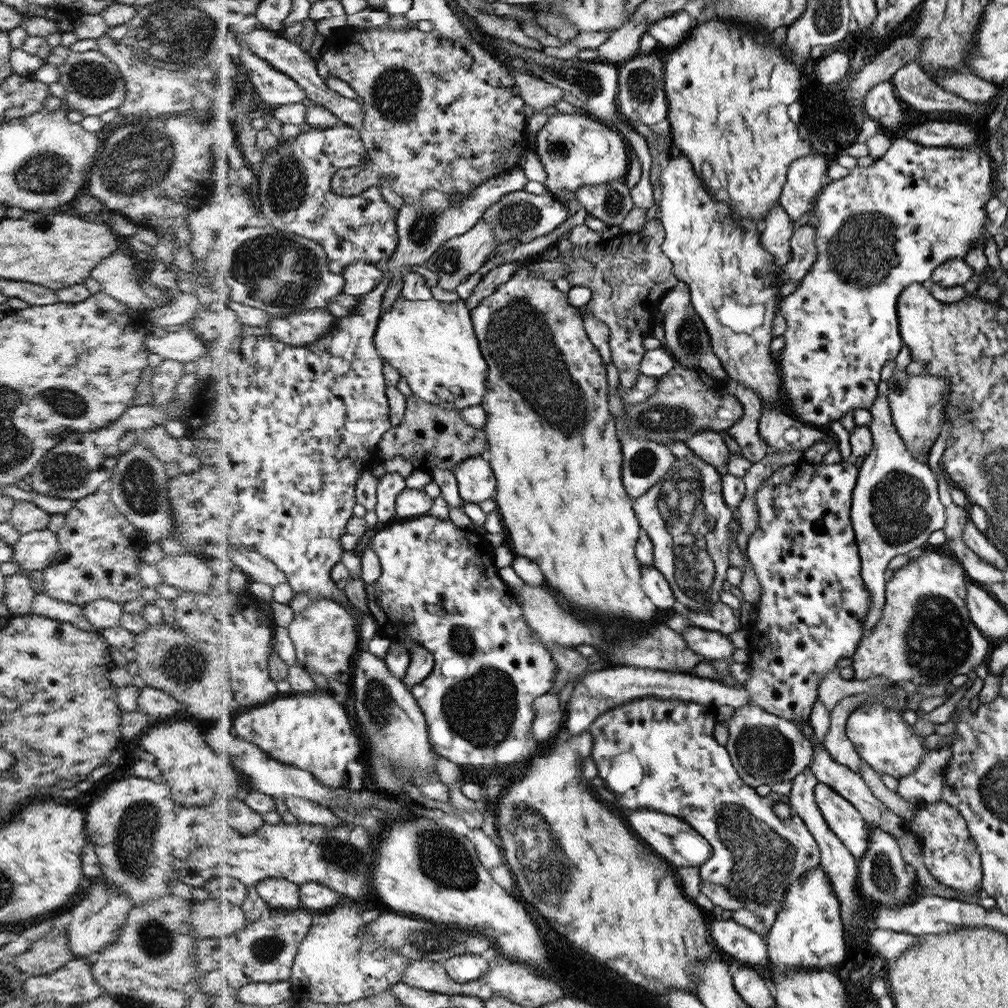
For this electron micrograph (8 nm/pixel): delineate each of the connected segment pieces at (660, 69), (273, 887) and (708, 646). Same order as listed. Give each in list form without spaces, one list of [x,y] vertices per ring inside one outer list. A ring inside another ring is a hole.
[[[636,54],[624,65],[618,68],[618,112],[628,121],[640,122],[646,126],[654,127],[658,122],[666,120],[669,116],[669,102],[666,102],[667,94],[664,94],[664,62],[654,54]]]
[[[269,878],[263,880],[257,889],[272,907],[281,910],[294,910],[304,907],[301,885],[294,881],[285,878]]]
[[[694,625],[687,627],[681,635],[685,638],[686,644],[698,655],[706,657],[706,660],[732,661],[736,648],[726,635]]]

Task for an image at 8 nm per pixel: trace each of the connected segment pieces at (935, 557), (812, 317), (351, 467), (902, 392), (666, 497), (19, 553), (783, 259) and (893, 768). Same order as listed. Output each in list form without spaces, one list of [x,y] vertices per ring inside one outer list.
[[[942,549],[925,551],[903,568],[894,571],[894,576],[886,582],[886,604],[882,612],[884,616],[872,628],[872,632],[862,638],[857,652],[852,656],[854,679],[882,677],[893,683],[911,680],[917,686],[932,686],[937,682],[965,676],[980,663],[986,663],[986,654],[993,644],[982,635],[969,615],[968,583],[965,568]]]
[[[894,137],[892,144],[880,158],[864,168],[856,165],[848,176],[840,180],[833,180],[826,185],[822,194],[818,195],[818,202],[814,204],[814,214],[819,220],[815,228],[817,233],[817,259],[808,275],[799,282],[798,289],[782,299],[780,314],[788,322],[788,329],[784,332],[784,347],[779,351],[782,366],[782,390],[792,414],[802,423],[814,428],[831,424],[840,420],[843,414],[858,408],[868,410],[874,400],[878,398],[878,384],[882,366],[894,360],[902,348],[900,324],[898,324],[898,298],[904,288],[910,284],[926,284],[941,263],[954,258],[966,256],[966,253],[982,239],[989,218],[985,209],[992,194],[992,180],[994,180],[994,166],[988,155],[986,146],[976,141],[974,147],[943,147],[942,145],[921,145],[904,138]]]
[[[384,259],[378,264],[385,272],[384,281],[378,286],[378,289],[370,292],[365,297],[366,304],[358,305],[356,313],[350,316],[340,318],[339,323],[336,323],[326,336],[318,341],[306,345],[288,344],[286,341],[281,341],[276,335],[260,335],[244,340],[244,346],[240,348],[242,352],[248,350],[250,358],[248,358],[248,374],[238,372],[238,378],[210,378],[210,382],[206,382],[204,390],[200,392],[198,400],[194,402],[194,406],[190,406],[186,410],[184,417],[186,418],[186,426],[188,436],[194,443],[194,451],[190,462],[185,461],[186,465],[181,474],[170,478],[170,487],[168,487],[167,498],[171,512],[174,513],[174,526],[176,532],[180,536],[179,543],[186,548],[188,553],[201,555],[202,557],[213,556],[213,549],[220,546],[233,546],[236,548],[250,548],[268,556],[270,560],[284,570],[290,578],[290,585],[294,593],[310,593],[320,594],[323,598],[328,598],[339,605],[353,605],[344,590],[336,586],[336,581],[333,580],[334,568],[344,560],[346,547],[342,543],[342,536],[348,534],[348,524],[350,520],[356,516],[355,509],[358,505],[358,480],[362,473],[372,471],[375,466],[382,462],[381,451],[379,445],[385,438],[385,434],[392,428],[392,408],[389,399],[389,380],[387,379],[385,368],[386,360],[381,352],[378,352],[376,335],[382,320],[382,312],[384,312],[384,296],[388,292],[388,288],[394,282],[394,271],[390,271],[390,259]]]
[[[894,370],[887,381],[886,396],[891,408],[892,420],[897,433],[903,439],[909,454],[916,459],[928,455],[946,421],[946,387],[950,382],[932,374],[912,377],[904,370]]]
[[[690,452],[686,458],[675,458],[674,465],[664,477],[658,481],[646,494],[644,494],[641,498],[638,498],[634,502],[634,509],[637,512],[638,520],[641,523],[641,529],[644,529],[650,539],[652,539],[653,548],[653,566],[666,578],[666,581],[670,583],[670,587],[672,587],[672,592],[674,596],[677,597],[677,606],[683,606],[683,608],[690,608],[694,611],[704,611],[704,609],[708,609],[708,607],[712,607],[714,603],[720,602],[720,593],[722,590],[724,580],[726,579],[726,572],[728,568],[731,568],[728,560],[728,547],[730,547],[730,543],[732,543],[731,536],[732,532],[730,532],[730,523],[733,519],[734,510],[730,509],[728,505],[725,504],[725,500],[723,497],[723,488],[721,474],[719,470],[715,468],[714,465],[707,464],[700,456],[694,454],[694,452]]]
[[[48,528],[20,535],[13,546],[15,560],[28,571],[43,570],[58,549],[57,533]]]
[[[782,204],[770,209],[770,214],[766,215],[761,229],[761,244],[766,251],[778,257],[778,266],[786,265],[790,255],[793,254],[790,241],[793,239],[794,226],[792,226],[789,213],[785,211]]]
[[[864,704],[862,708],[854,710],[848,717],[845,733],[852,741],[858,756],[870,764],[878,774],[892,775],[898,779],[914,771],[922,763],[928,753],[925,747],[926,738],[919,736],[913,726],[904,724],[902,714],[881,705]]]

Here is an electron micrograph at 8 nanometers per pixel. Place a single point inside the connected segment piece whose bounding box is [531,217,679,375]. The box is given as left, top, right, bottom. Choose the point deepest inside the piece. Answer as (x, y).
(628, 275)

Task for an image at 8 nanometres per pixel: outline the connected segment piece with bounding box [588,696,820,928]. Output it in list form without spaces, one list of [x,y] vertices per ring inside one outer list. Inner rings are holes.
[[[636,697],[630,702],[615,706],[610,712],[604,712],[598,716],[594,722],[588,727],[588,731],[592,734],[596,741],[593,746],[591,757],[593,758],[598,776],[602,780],[606,780],[606,786],[612,788],[612,792],[618,794],[618,804],[622,810],[636,810],[636,808],[652,808],[663,813],[670,813],[672,816],[677,816],[680,819],[688,821],[692,827],[697,829],[699,833],[713,847],[712,855],[700,869],[700,876],[703,882],[718,884],[728,893],[732,893],[732,897],[740,899],[744,903],[745,909],[752,912],[754,916],[760,918],[769,928],[771,928],[777,917],[780,915],[782,908],[785,906],[786,891],[794,884],[798,877],[806,874],[806,871],[814,869],[820,862],[820,850],[818,844],[812,834],[808,831],[804,820],[792,810],[790,819],[782,819],[774,812],[774,804],[778,802],[786,802],[789,806],[789,796],[780,795],[771,791],[766,796],[760,796],[752,785],[745,782],[742,776],[734,768],[732,756],[729,754],[729,749],[725,745],[718,743],[717,737],[714,736],[714,728],[717,726],[717,709],[718,706],[703,705],[696,701],[685,701],[678,699],[662,699],[660,697]]]

